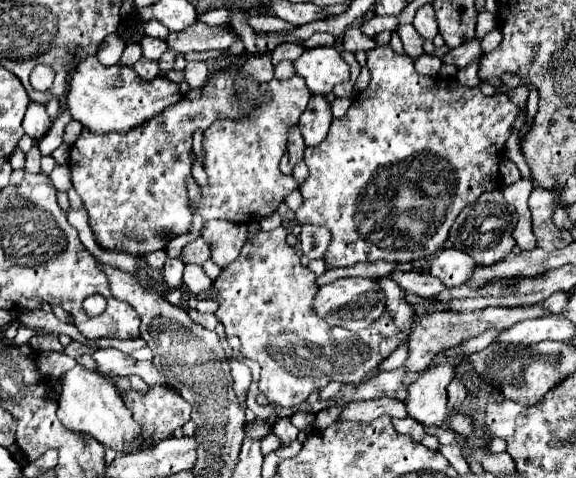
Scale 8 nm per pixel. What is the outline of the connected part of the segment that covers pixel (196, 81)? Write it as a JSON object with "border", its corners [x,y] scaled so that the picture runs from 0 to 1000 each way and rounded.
{"border":[[[352,128],[325,132],[318,169],[325,169],[328,182],[352,182],[359,169],[359,132],[352,132]]]}

